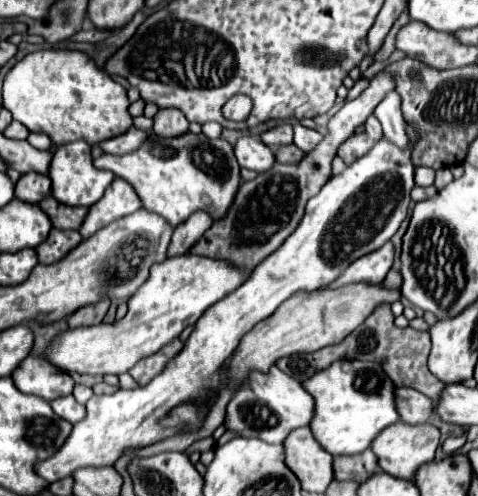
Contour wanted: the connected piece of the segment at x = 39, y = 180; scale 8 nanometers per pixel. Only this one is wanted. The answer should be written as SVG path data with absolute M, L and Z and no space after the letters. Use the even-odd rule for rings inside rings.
M26 172L20 176L20 180L16 182L16 198L30 202L30 204L38 204L42 198L50 196L50 178L46 174L38 174L38 172Z

